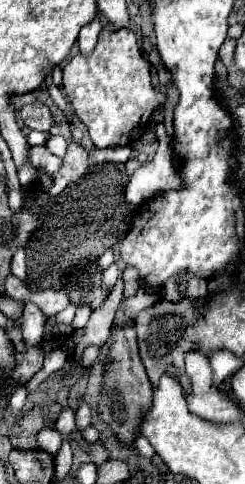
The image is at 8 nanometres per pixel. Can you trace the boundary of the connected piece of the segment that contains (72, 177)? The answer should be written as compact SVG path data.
M71 141L67 145L67 153L63 155L61 161L63 161L61 169L51 175L53 183L45 191L49 197L57 197L59 193L63 193L65 187L69 187L71 183L79 181L87 173L87 169L89 169L89 155L87 155L87 151L79 143L75 143L75 141Z

